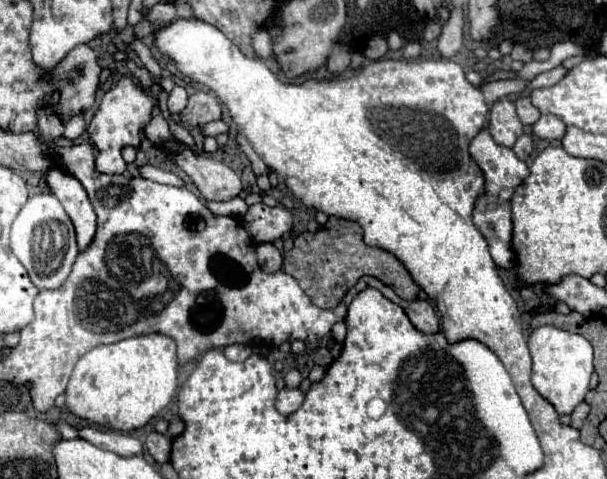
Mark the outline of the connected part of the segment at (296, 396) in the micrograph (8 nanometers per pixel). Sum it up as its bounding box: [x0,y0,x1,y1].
[275,387,303,415]

